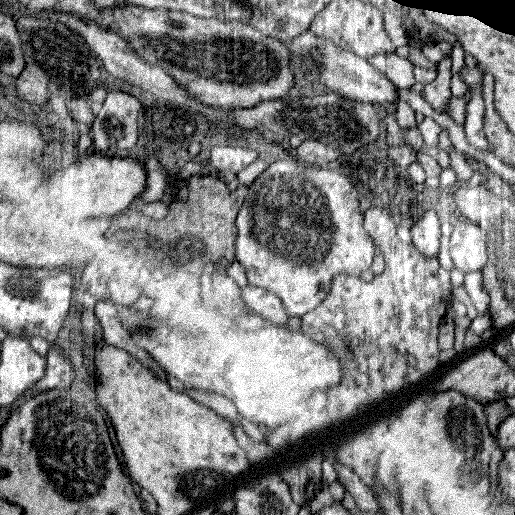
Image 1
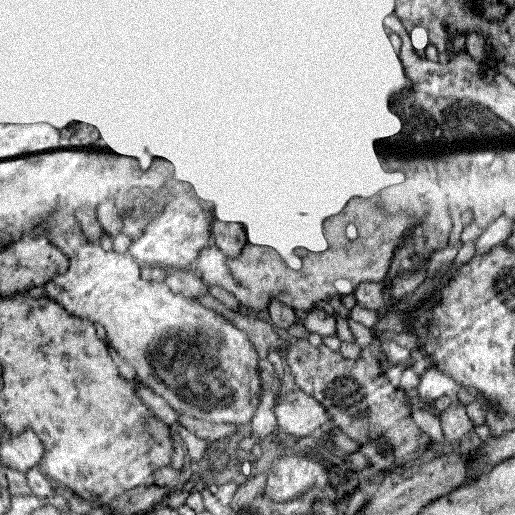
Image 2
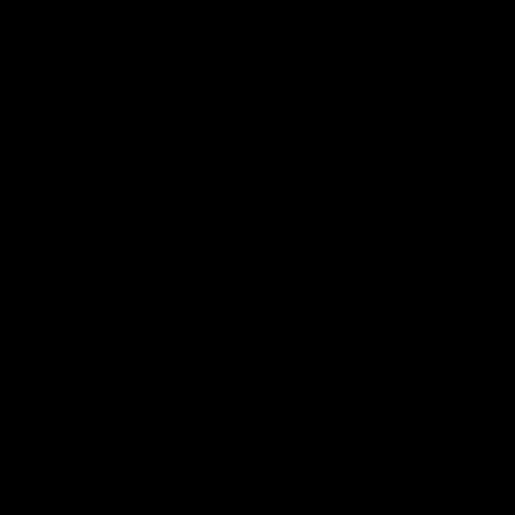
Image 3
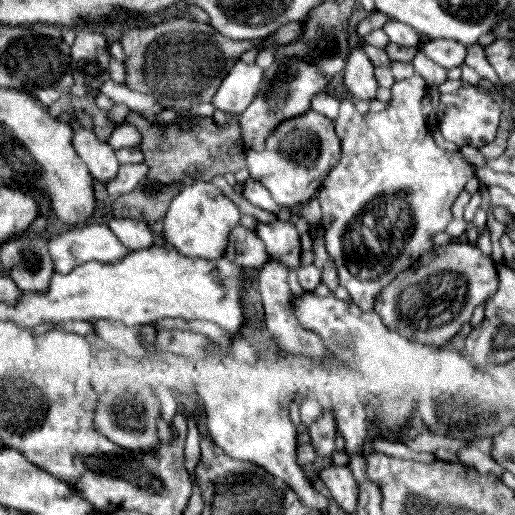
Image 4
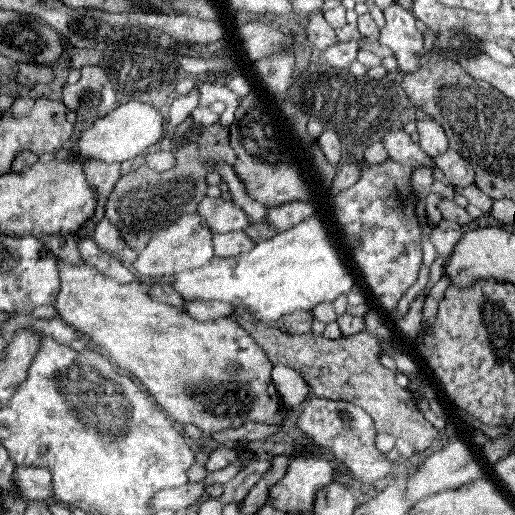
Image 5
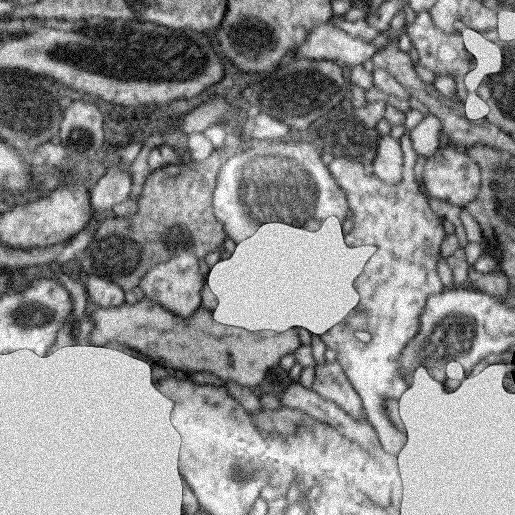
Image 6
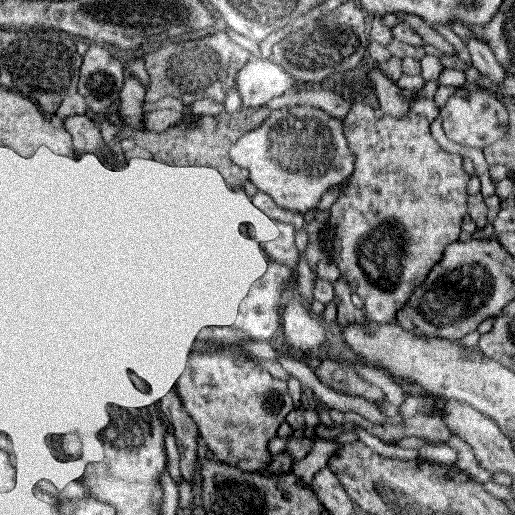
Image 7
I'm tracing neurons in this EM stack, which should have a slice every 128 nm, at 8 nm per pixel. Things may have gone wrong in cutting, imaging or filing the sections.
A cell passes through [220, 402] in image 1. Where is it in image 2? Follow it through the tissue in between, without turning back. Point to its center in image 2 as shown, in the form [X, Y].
[185, 283]

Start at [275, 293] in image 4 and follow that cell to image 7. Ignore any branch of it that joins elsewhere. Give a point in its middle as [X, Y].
[302, 331]

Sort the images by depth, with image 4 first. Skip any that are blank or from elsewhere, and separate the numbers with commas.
4, 7, 6, 1, 5, 2

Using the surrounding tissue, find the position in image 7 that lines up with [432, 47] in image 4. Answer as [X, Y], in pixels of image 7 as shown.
[442, 48]

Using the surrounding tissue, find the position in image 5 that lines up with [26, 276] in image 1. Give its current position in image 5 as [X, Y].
[18, 249]

